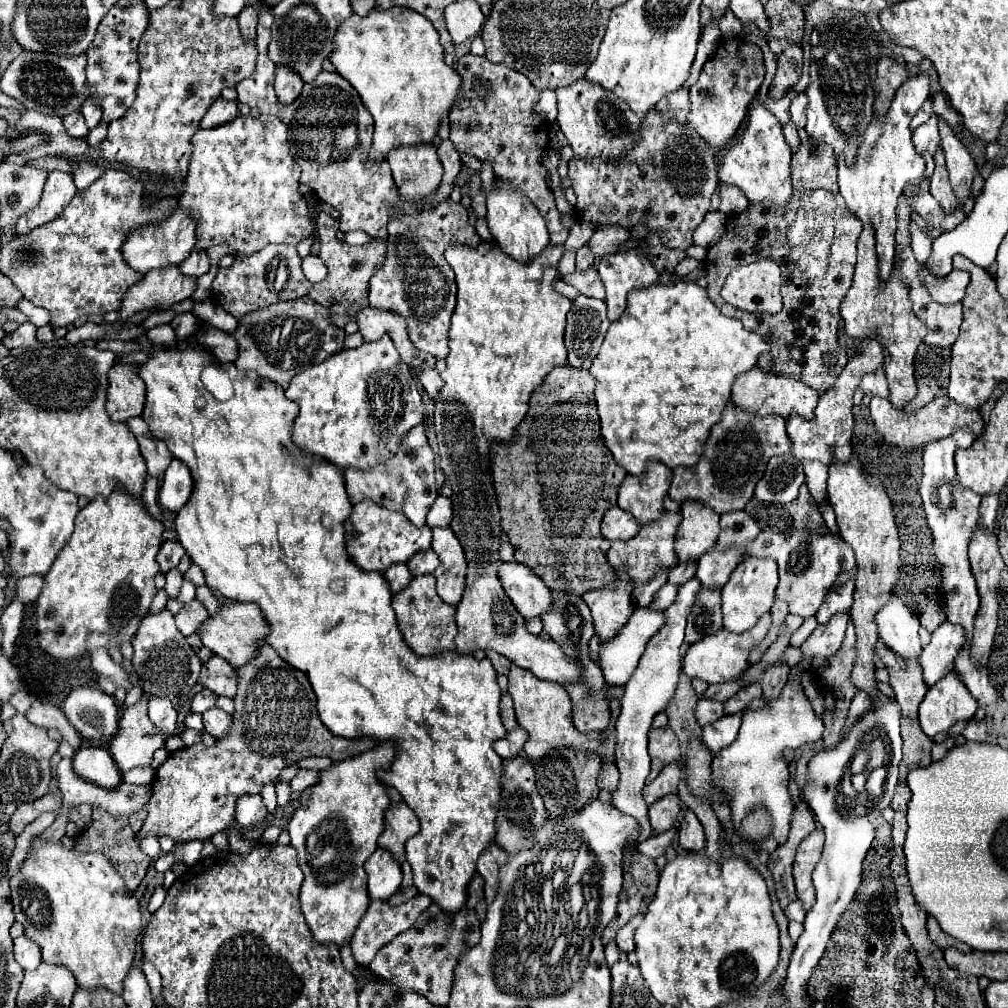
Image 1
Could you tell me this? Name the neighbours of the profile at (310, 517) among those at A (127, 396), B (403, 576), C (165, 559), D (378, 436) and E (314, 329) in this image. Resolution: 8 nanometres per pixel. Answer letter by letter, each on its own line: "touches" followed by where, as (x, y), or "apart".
A: touches (145, 388)
B: touches (388, 583)
C: touches (182, 546)
D: touches (298, 444)
E: touches (259, 376)

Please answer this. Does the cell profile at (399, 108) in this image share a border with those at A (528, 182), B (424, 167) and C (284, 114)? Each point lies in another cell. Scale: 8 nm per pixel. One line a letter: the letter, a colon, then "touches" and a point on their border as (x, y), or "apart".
A: touches (459, 87)
B: touches (407, 144)
C: touches (352, 86)

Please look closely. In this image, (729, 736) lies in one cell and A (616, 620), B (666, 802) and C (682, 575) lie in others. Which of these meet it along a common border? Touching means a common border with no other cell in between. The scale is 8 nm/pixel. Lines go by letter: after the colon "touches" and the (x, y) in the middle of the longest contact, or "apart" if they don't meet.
A: apart
B: apart
C: apart

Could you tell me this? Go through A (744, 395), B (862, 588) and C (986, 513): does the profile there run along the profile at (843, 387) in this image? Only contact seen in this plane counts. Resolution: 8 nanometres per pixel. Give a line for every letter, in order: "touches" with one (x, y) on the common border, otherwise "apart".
A: touches (803, 416)
B: touches (827, 471)
C: apart

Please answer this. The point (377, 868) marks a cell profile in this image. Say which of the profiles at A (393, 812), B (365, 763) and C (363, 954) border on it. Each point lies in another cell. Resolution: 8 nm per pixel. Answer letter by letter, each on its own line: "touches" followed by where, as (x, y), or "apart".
A: touches (390, 852)
B: touches (366, 875)
C: touches (379, 899)

